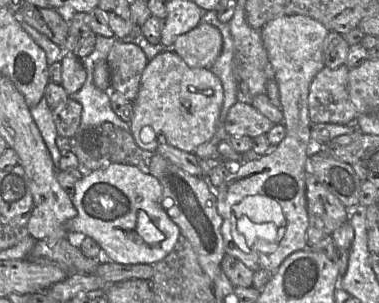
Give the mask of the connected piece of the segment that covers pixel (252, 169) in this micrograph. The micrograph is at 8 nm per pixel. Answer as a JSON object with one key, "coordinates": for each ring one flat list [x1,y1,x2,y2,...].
{"coordinates":[[282,16,267,22,260,34,273,68,286,129,285,138,268,154,259,156,253,150,244,153,241,165,231,169,230,175,214,189,217,211,223,219,221,232,227,255,239,259,253,272,268,270,276,272,282,262,292,253,306,249,306,233,309,225,305,175,309,172,309,158,319,154,325,146,317,146,311,139,311,120,308,110,310,86,315,76,325,67,323,49,329,30,317,20,303,16]]}

